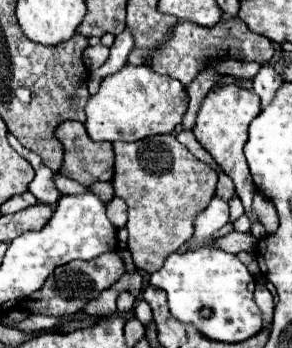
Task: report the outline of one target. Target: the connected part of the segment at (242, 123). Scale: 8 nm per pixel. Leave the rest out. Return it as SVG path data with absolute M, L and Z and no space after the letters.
M226 85L220 89L212 89L206 95L196 119L196 127L194 127L194 135L198 143L214 157L214 161L222 167L222 171L234 181L236 193L247 215L250 215L252 209L252 197L254 197L256 185L250 177L250 169L242 153L242 147L248 141L248 125L258 113L260 113L260 97L254 91L238 87L238 85Z

